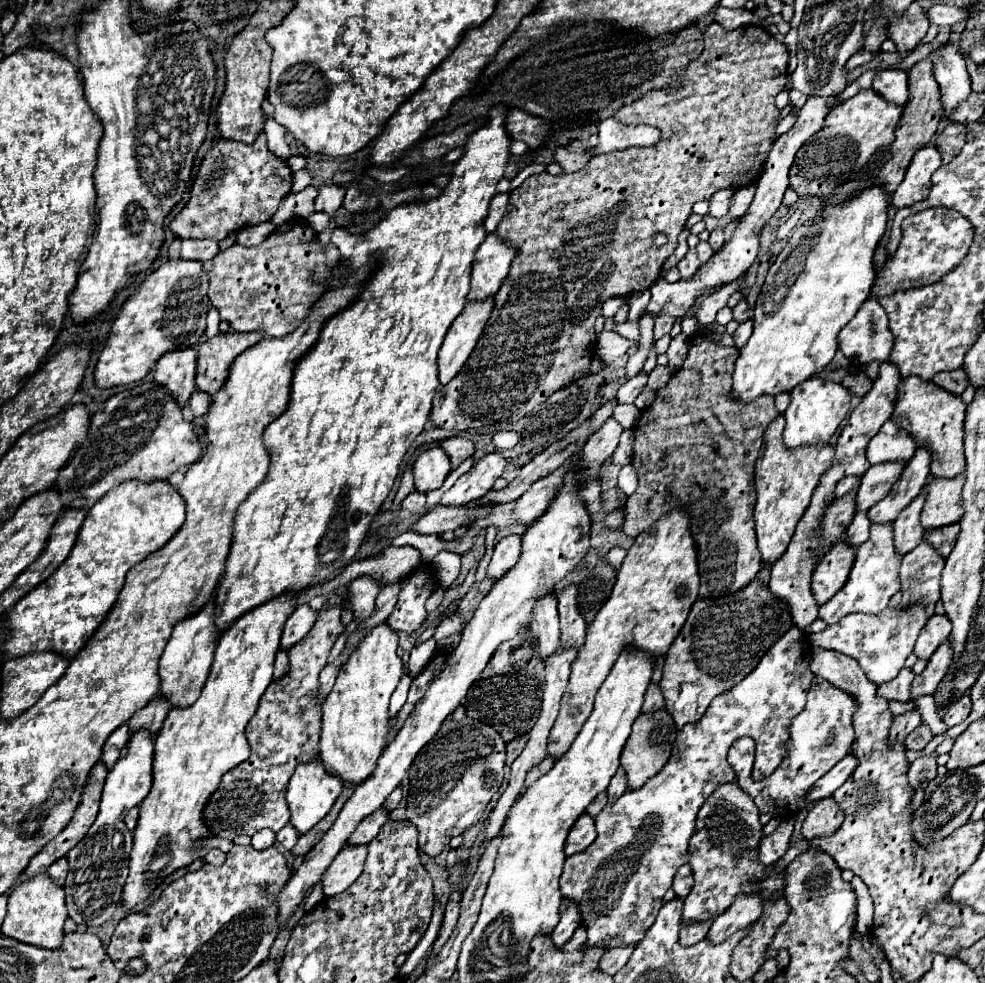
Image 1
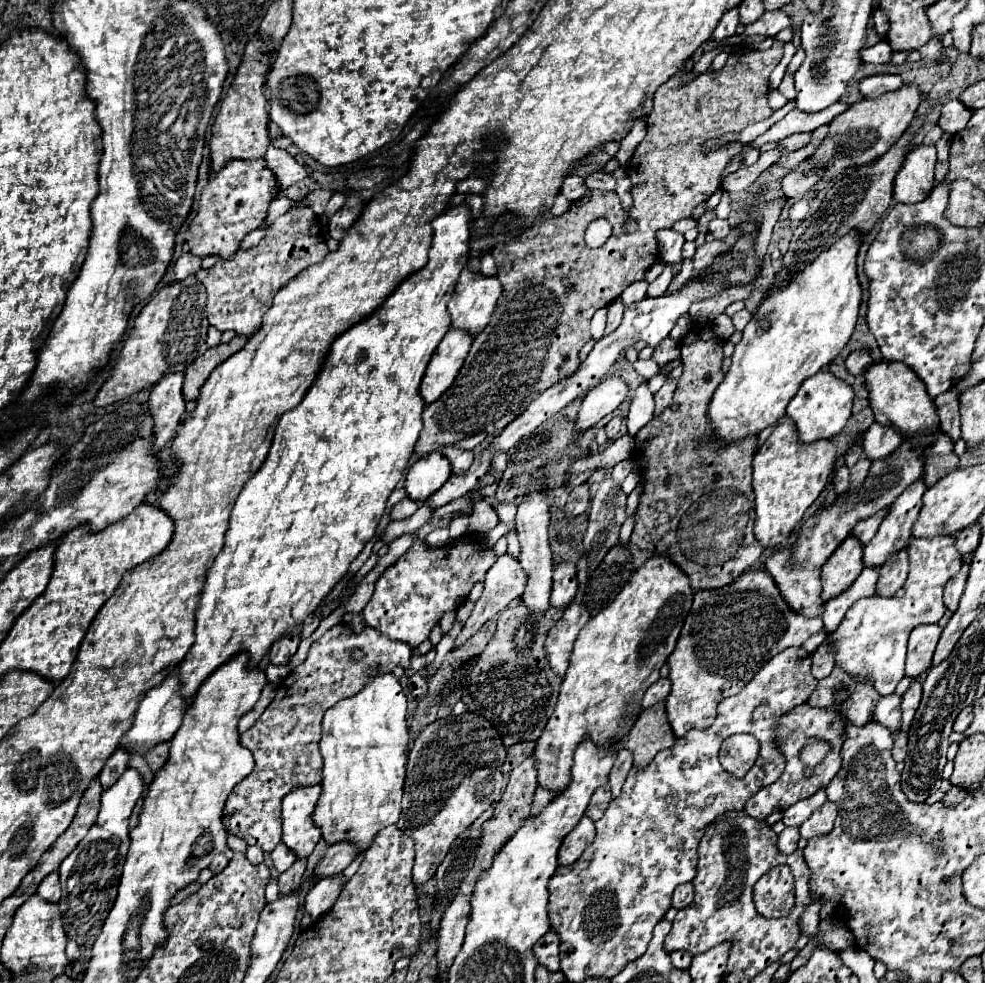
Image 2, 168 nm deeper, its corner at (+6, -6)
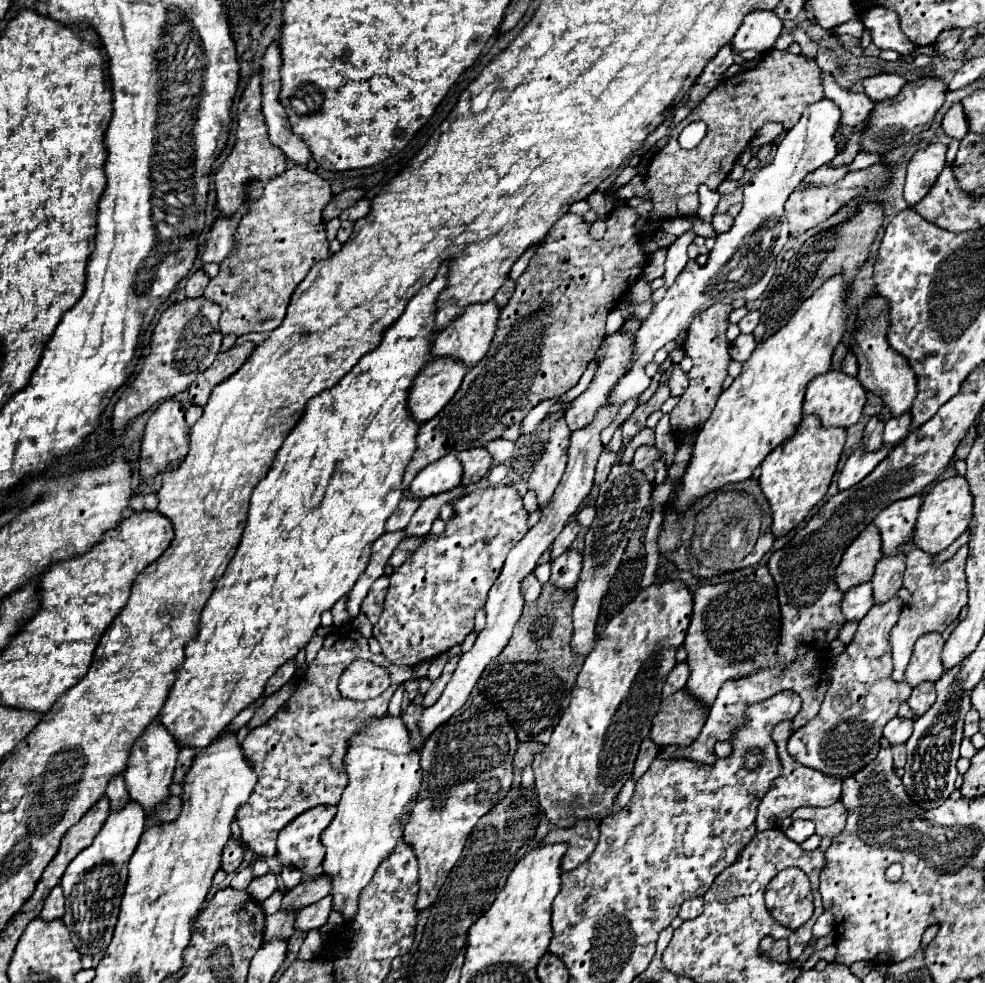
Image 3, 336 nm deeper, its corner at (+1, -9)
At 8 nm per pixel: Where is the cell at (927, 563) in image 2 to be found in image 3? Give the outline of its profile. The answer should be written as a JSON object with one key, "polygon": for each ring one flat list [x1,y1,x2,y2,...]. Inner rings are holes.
{"polygon":[[960,547,960,551,944,565,934,567,932,557,920,549,910,549,906,553,906,571,904,571,904,587,910,591,910,601,904,605,898,623,890,631,890,645,894,655,894,681,904,681,904,671,912,655,912,647,918,637,926,633,944,633,944,629,958,619,960,609,968,603,968,583,964,575,964,565,968,557,968,547]]}

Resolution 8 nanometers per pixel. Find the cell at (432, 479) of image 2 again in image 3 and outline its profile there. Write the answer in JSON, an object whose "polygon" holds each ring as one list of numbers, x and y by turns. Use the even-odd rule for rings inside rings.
{"polygon":[[446,455,440,461,422,469,414,481,410,483,410,491,418,499,426,499,430,495,440,495,452,491,462,481,462,465,456,455]]}

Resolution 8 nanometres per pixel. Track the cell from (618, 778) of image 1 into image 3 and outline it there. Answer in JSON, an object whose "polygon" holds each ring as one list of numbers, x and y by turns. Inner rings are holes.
{"polygon":[[648,737,642,741,642,747,640,747,640,753,638,753,638,759,636,759,636,765,634,765,634,773,632,773,632,779,638,779,640,775,644,775,650,767,650,763,656,759,656,753,658,753,658,745]]}

